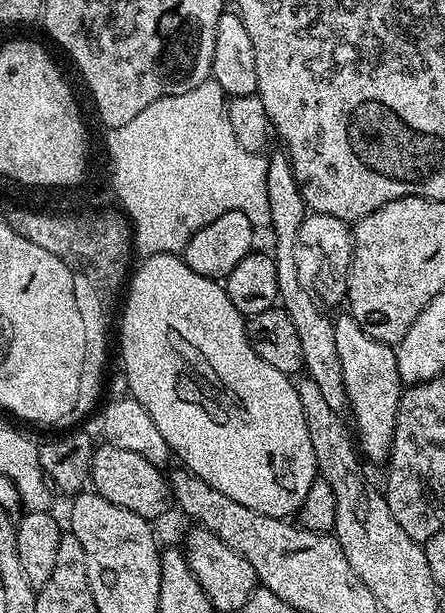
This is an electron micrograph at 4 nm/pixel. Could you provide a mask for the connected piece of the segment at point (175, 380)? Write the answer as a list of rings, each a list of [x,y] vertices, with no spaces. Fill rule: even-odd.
[[[160,253],[154,257],[145,257],[142,262],[138,269],[136,266],[128,282],[127,292],[123,297],[123,308],[119,313],[121,361],[125,364],[125,381],[130,389],[128,392],[133,399],[143,405],[152,422],[159,427],[159,434],[172,449],[176,460],[181,460],[178,462],[184,468],[199,475],[203,483],[215,487],[215,491],[227,495],[227,499],[235,499],[235,503],[243,503],[243,507],[251,507],[251,511],[256,513],[282,519],[292,518],[307,499],[307,491],[311,491],[314,481],[319,477],[315,463],[315,447],[311,447],[311,435],[307,435],[307,419],[303,413],[303,403],[299,403],[296,384],[291,380],[290,374],[275,371],[271,363],[263,363],[263,359],[255,355],[255,347],[251,347],[245,330],[246,318],[241,316],[235,303],[231,303],[221,281],[212,281],[203,275],[195,275],[195,271],[191,271],[185,260],[175,253]]]

